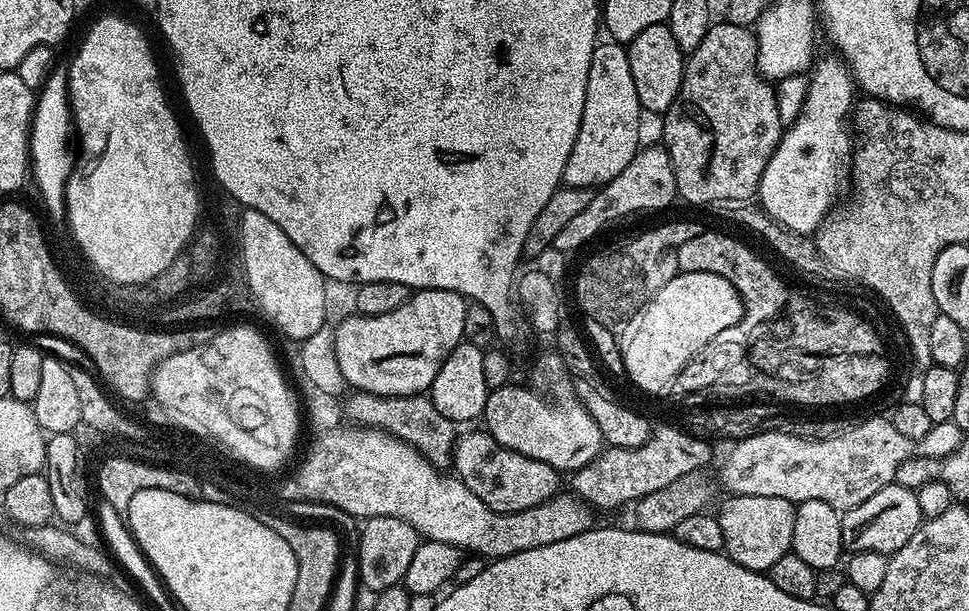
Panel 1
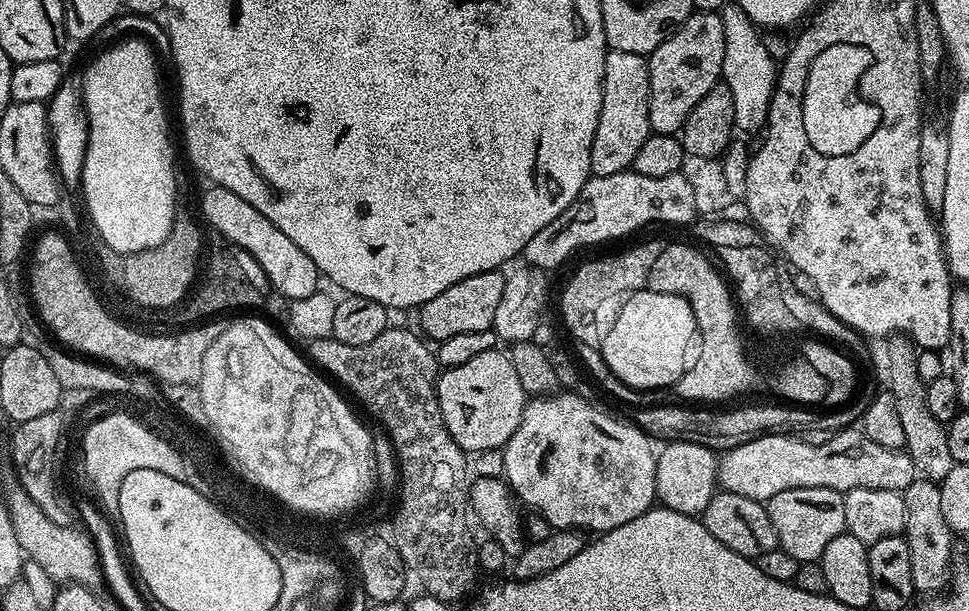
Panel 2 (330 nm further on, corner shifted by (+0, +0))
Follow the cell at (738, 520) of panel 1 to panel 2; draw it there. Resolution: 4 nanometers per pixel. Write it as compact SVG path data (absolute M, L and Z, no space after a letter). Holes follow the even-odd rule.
M802 486L794 490L782 490L782 494L774 494L768 501L766 507L770 514L770 520L774 522L776 538L779 547L786 554L790 554L801 564L811 564L819 561L821 554L834 542L834 538L845 535L846 532L846 506L844 505L844 493L827 488L826 486Z

